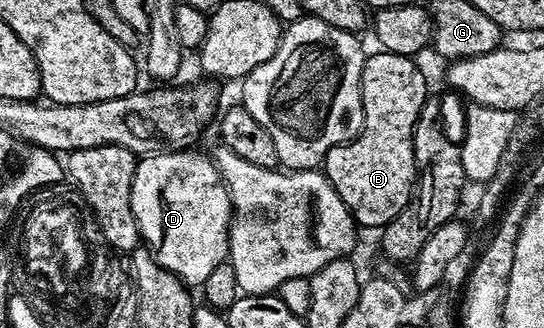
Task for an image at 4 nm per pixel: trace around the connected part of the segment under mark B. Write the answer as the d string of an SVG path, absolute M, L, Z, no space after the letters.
M376 51L373 57L372 54L365 56L360 80L364 125L353 141L334 147L324 156L322 172L334 191L338 191L342 203L346 203L346 207L352 212L357 226L369 225L370 228L379 230L390 224L414 196L414 186L418 178L412 136L416 120L424 106L424 99L430 93L427 83L424 82L424 73L416 63L411 57L383 51Z

